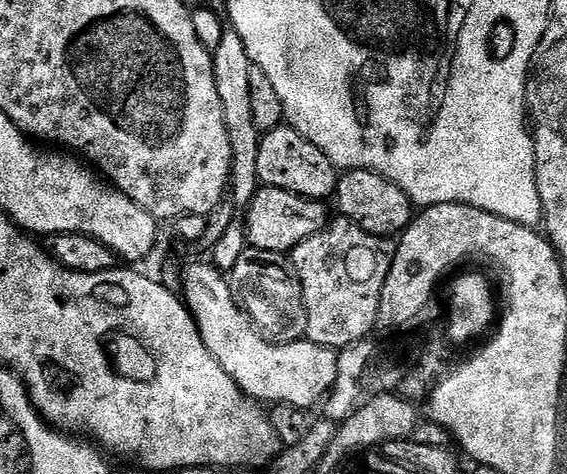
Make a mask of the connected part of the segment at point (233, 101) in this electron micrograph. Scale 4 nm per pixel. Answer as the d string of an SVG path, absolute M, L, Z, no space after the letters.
M228 27L221 37L220 45L213 54L213 73L216 76L216 89L224 111L225 129L228 131L228 141L232 146L232 165L230 166L230 182L228 193L230 199L244 209L254 199L260 186L256 173L257 154L261 132L255 127L252 118L252 103L249 100L248 69L252 66L244 43L236 31Z

